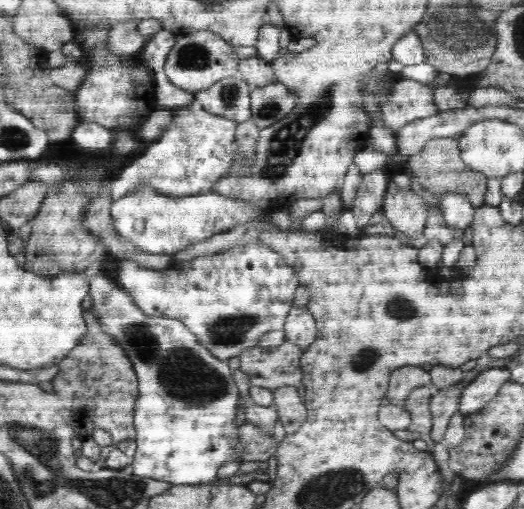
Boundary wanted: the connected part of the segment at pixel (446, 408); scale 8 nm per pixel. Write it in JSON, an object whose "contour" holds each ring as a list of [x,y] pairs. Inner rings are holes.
{"contour":[[[471,370],[464,380],[455,386],[449,386],[447,390],[437,390],[432,394],[430,400],[430,412],[433,416],[432,429],[430,430],[431,440],[441,447],[441,440],[448,438],[447,428],[450,424],[451,416],[460,412],[460,398],[462,390],[475,380],[475,376],[481,370]]]}

